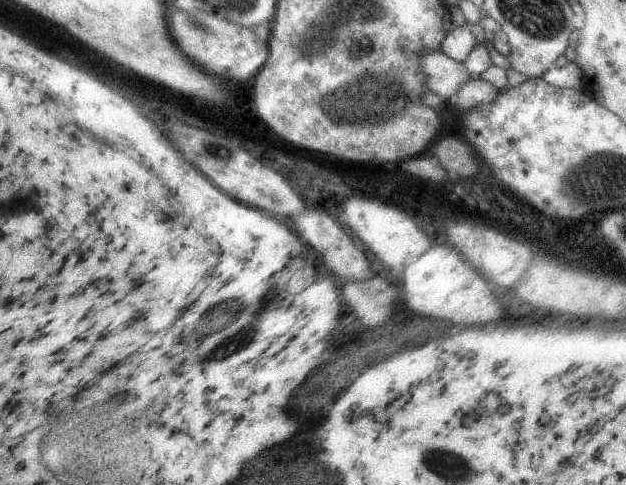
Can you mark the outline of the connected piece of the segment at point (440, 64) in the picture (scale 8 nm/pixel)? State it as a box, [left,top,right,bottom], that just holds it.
[420,49,473,102]

